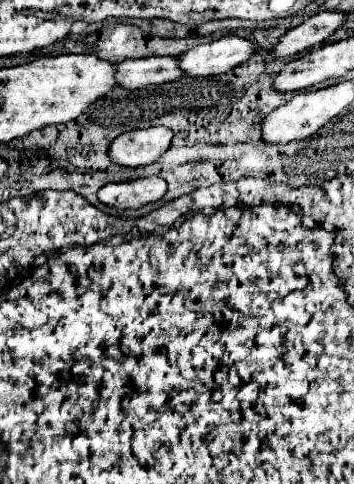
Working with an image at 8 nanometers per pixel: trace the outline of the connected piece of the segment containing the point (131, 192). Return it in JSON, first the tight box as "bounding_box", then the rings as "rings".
{"bounding_box":[99,175,167,209],"rings":[[[151,175],[125,183],[109,183],[101,187],[99,199],[101,203],[117,209],[139,209],[147,203],[161,199],[165,191],[167,191],[167,183],[161,177]]]}

